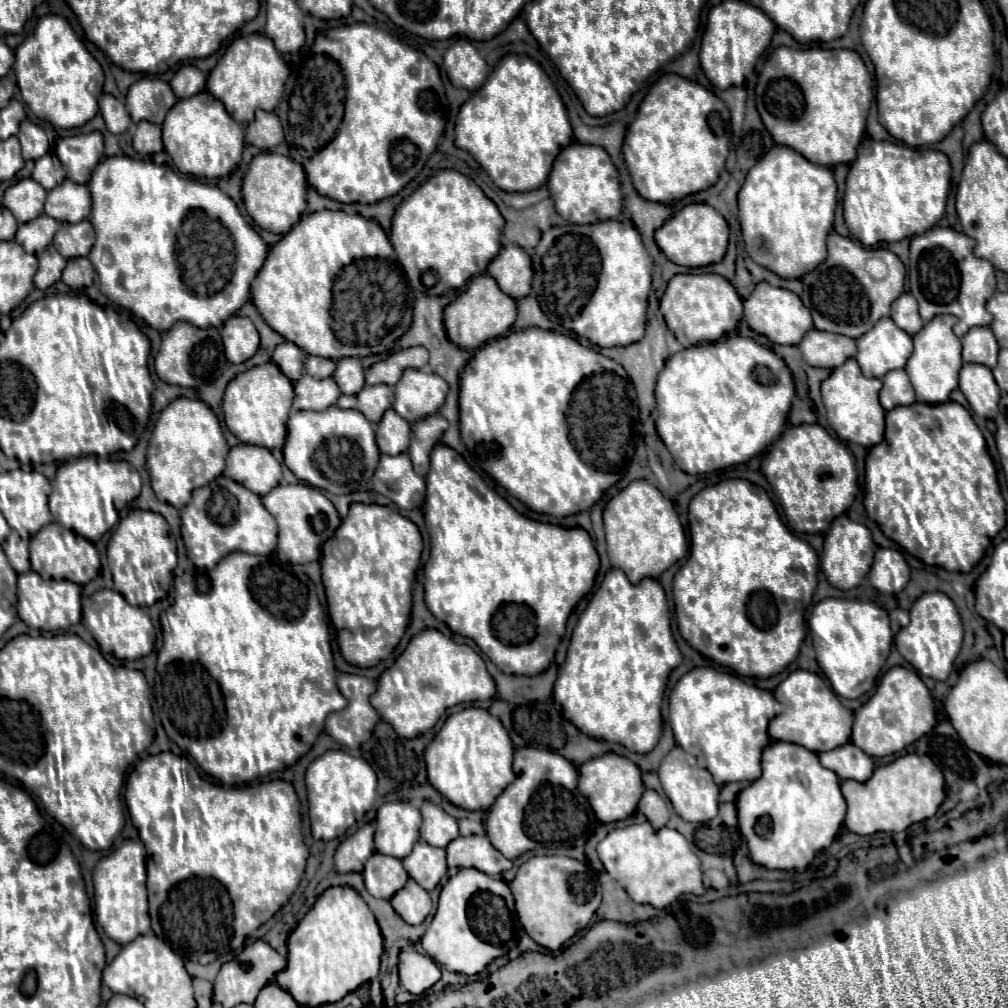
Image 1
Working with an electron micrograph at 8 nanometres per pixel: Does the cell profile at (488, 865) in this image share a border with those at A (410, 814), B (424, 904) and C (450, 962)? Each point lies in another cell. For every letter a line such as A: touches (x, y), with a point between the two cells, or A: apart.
A: apart
B: apart
C: touches (482, 871)

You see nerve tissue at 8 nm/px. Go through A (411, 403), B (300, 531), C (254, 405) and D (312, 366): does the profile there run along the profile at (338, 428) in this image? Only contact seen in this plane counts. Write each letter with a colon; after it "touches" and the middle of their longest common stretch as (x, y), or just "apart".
A: apart
B: touches (310, 485)
C: touches (286, 428)
D: apart

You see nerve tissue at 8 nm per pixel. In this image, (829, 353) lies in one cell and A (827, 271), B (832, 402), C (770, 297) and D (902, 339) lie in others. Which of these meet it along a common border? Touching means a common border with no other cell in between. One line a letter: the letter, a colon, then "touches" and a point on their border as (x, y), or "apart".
A: touches (835, 332)
B: touches (842, 364)
C: touches (804, 335)
D: touches (856, 348)

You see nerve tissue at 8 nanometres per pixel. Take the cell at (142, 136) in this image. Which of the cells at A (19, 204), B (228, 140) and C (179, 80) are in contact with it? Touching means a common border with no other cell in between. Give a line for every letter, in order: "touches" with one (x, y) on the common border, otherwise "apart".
A: apart
B: touches (161, 138)
C: apart

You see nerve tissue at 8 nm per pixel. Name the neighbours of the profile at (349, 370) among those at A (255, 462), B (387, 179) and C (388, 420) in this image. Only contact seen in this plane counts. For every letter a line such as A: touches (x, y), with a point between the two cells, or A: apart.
A: apart
B: apart
C: apart

